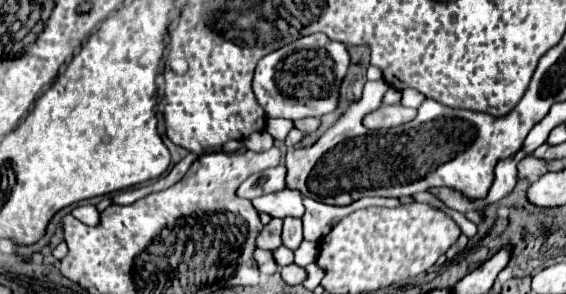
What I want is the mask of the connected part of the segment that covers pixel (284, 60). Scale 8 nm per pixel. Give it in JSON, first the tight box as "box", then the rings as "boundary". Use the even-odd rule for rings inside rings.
{"box":[253,33,347,121],"boundary":[[[313,33],[265,55],[255,69],[253,91],[267,117],[283,117],[289,121],[303,117],[321,117],[337,109],[339,87],[347,75],[347,69],[347,47],[323,33]]]}

